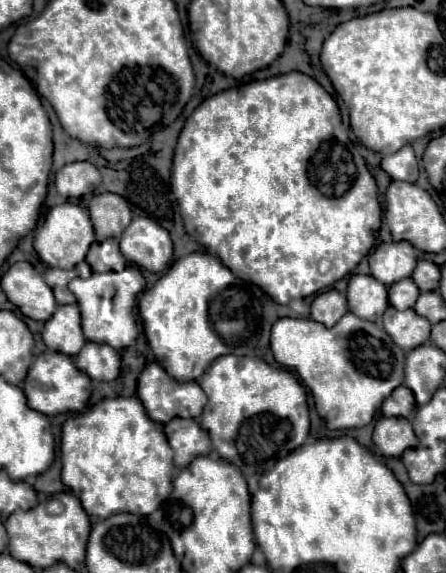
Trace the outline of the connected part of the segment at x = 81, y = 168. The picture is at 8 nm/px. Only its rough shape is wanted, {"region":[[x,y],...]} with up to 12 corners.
{"region":[[72,162],[56,172],[64,198],[82,198],[100,184],[90,162]]}

